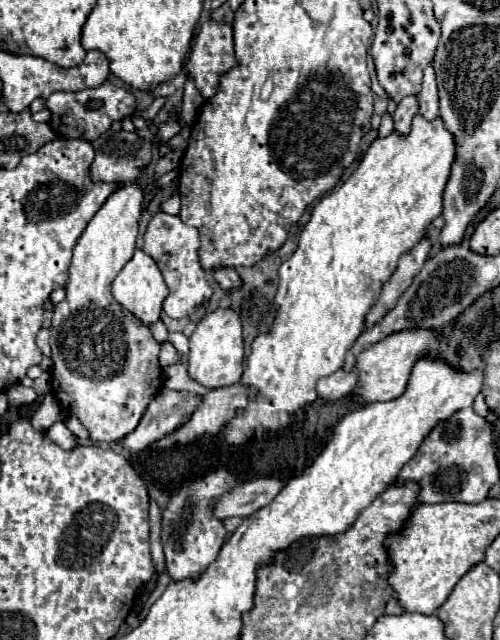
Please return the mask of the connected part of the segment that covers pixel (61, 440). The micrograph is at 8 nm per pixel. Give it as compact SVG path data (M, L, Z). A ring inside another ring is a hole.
M55 422L55 424L47 430L47 436L49 436L57 446L61 446L63 450L71 450L71 448L77 446L75 436L71 434L71 430L69 430L63 422Z

